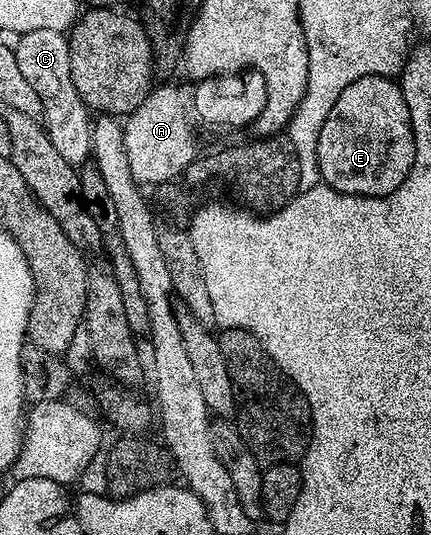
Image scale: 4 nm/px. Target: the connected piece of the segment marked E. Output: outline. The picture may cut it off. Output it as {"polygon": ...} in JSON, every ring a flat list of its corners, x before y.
{"polygon":[[365,75,357,83,349,83,341,91,341,99,333,103,333,111,321,126,321,136,317,139,317,167,322,184,333,187,345,195,358,197,384,197,409,175,415,158,411,112,405,103,405,95,398,80,381,75]]}

